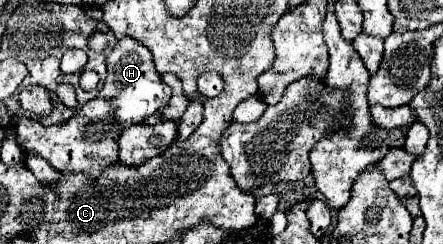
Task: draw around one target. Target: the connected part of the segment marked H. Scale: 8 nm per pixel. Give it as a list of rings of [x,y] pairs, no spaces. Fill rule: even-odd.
[[[120,39],[110,51],[108,77],[100,95],[82,105],[66,123],[44,127],[42,123],[24,117],[18,127],[18,145],[32,155],[46,159],[56,171],[62,173],[86,173],[98,179],[104,169],[118,163],[118,135],[124,127],[142,123],[148,115],[154,115],[170,99],[170,87],[162,83],[154,69],[150,51],[134,39]]]

